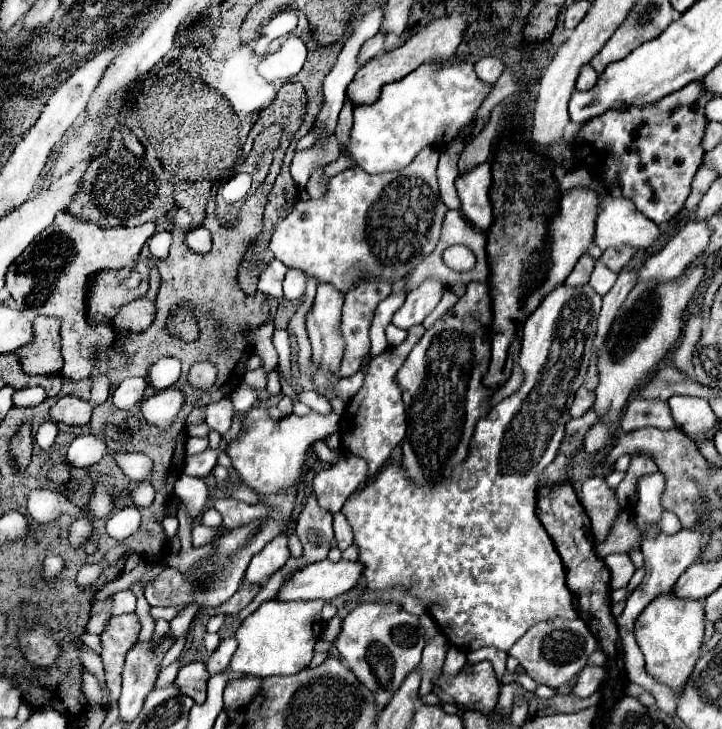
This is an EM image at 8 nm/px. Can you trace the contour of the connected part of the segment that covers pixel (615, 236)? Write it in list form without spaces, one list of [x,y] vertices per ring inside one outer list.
[[[607,195],[599,207],[595,243],[601,249],[619,249],[627,245],[643,251],[649,249],[659,239],[659,235],[659,227],[651,219],[643,217],[631,199],[615,199]]]

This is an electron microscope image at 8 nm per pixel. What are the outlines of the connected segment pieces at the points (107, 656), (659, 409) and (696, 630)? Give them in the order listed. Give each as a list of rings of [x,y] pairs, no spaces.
[[[119,615],[119,617],[111,617],[107,629],[101,635],[101,643],[103,643],[101,659],[105,665],[107,687],[111,689],[109,707],[119,699],[121,671],[123,671],[125,655],[127,655],[129,647],[135,645],[139,631],[141,631],[141,623],[139,623],[137,615]]]
[[[637,397],[631,403],[627,403],[621,419],[621,429],[629,433],[643,427],[657,427],[657,429],[675,427],[675,421],[665,401],[643,401],[641,397]]]
[[[673,593],[657,595],[637,617],[635,637],[645,655],[645,669],[659,683],[669,685],[675,693],[681,691],[691,669],[699,659],[699,649],[705,629],[705,601],[691,601]]]

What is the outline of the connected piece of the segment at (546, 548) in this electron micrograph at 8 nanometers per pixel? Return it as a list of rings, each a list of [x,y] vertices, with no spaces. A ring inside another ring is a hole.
[[[559,285],[523,325],[523,347],[519,353],[523,385],[477,423],[469,455],[453,469],[451,481],[423,487],[407,481],[399,465],[387,465],[363,489],[355,491],[341,509],[353,527],[353,543],[359,547],[359,561],[365,565],[367,587],[375,593],[401,587],[411,597],[421,599],[427,615],[439,625],[439,631],[463,653],[481,647],[509,651],[533,625],[555,617],[577,617],[575,595],[565,583],[565,565],[537,519],[535,495],[543,469],[555,459],[561,445],[569,421],[569,403],[585,381],[599,311],[601,297],[589,285]],[[553,339],[555,365],[551,361]]]

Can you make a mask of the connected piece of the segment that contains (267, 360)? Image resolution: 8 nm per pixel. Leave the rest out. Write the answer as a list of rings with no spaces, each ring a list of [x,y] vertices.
[[[263,323],[255,329],[251,329],[247,335],[247,343],[251,345],[251,349],[263,359],[263,369],[269,373],[277,367],[277,351],[271,343],[271,337],[273,337],[273,332],[275,330],[274,325],[271,323]]]

